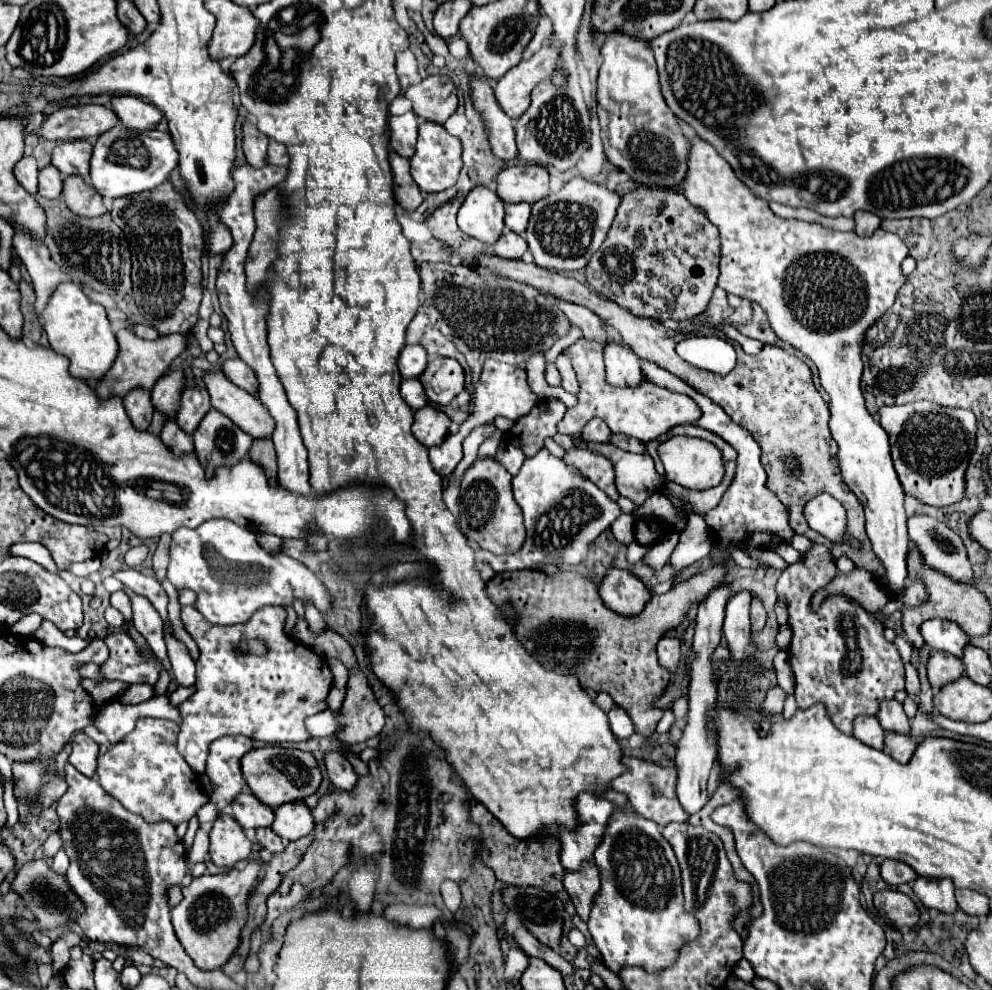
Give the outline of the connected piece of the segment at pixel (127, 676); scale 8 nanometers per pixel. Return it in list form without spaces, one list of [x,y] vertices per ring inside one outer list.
[[[112,633],[104,639],[110,649],[110,657],[106,663],[100,665],[100,675],[104,679],[116,679],[124,683],[156,683],[160,675],[160,661],[146,661],[140,653],[136,643],[130,639],[128,633]]]

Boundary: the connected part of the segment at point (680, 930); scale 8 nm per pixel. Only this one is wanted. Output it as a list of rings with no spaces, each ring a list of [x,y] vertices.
[[[618,807],[618,811],[612,815],[606,835],[602,843],[598,845],[594,853],[594,861],[600,869],[600,895],[594,901],[588,929],[594,937],[596,947],[602,953],[604,965],[612,973],[620,973],[622,967],[642,967],[644,971],[656,973],[666,967],[670,967],[680,947],[700,935],[700,927],[694,919],[694,915],[688,915],[684,911],[684,895],[682,895],[682,879],[680,879],[680,867],[676,861],[676,855],[670,847],[670,843],[662,837],[660,827],[634,813],[630,807]]]

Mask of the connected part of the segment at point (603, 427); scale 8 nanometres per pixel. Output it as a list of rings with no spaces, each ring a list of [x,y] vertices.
[[[592,419],[592,421],[582,429],[582,435],[584,435],[584,439],[588,439],[588,441],[598,441],[598,443],[602,443],[602,441],[606,441],[606,439],[610,437],[610,429],[608,429],[608,425],[606,425],[602,419]]]

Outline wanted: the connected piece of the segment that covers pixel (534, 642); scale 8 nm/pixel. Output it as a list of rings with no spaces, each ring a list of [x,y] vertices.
[[[712,565],[704,573],[676,583],[668,593],[654,595],[636,617],[622,617],[610,611],[600,599],[596,585],[576,571],[560,575],[532,569],[496,573],[486,583],[486,591],[496,605],[510,603],[516,607],[516,619],[512,621],[514,635],[544,669],[576,675],[582,689],[606,691],[630,715],[638,733],[650,737],[662,713],[646,711],[664,695],[670,681],[670,673],[658,663],[656,643],[688,617],[694,603],[702,603],[716,587],[722,587],[726,583],[724,577],[726,567]]]

